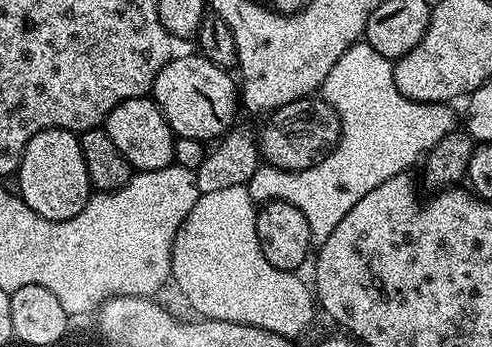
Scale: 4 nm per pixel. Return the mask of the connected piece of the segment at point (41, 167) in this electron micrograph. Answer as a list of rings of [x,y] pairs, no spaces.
[[[46,129],[34,133],[22,157],[19,179],[18,195],[34,213],[56,222],[76,217],[90,198],[90,184],[86,161],[82,161],[79,134],[66,129]]]

